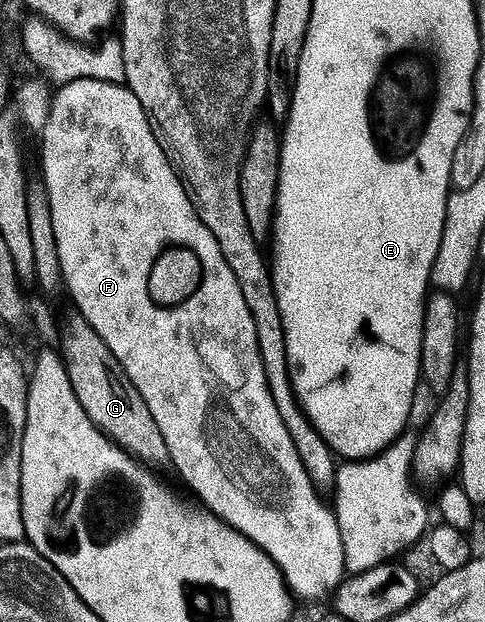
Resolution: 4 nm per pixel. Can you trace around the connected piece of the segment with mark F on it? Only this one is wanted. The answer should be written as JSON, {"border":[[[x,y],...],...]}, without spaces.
{"border":[[[76,79],[67,85],[59,85],[53,90],[48,119],[40,130],[40,137],[40,179],[48,191],[52,231],[56,233],[56,251],[60,255],[62,285],[74,300],[73,308],[82,313],[84,319],[88,319],[88,323],[96,331],[96,335],[100,335],[100,339],[108,343],[108,351],[116,355],[120,367],[128,375],[128,379],[132,379],[136,391],[144,395],[144,403],[148,403],[148,411],[152,411],[152,419],[156,419],[156,427],[160,427],[160,435],[164,435],[164,443],[168,443],[172,469],[182,476],[183,483],[199,497],[197,500],[205,508],[236,531],[240,531],[249,541],[256,543],[256,547],[260,547],[274,560],[286,580],[286,586],[295,598],[303,597],[306,601],[329,598],[342,584],[346,573],[344,543],[340,539],[336,515],[327,502],[326,505],[322,502],[322,497],[318,494],[321,493],[319,486],[312,483],[296,447],[292,444],[292,435],[288,435],[288,427],[284,427],[284,419],[280,419],[280,411],[276,411],[276,403],[272,403],[272,391],[268,391],[268,379],[264,379],[264,363],[258,350],[256,325],[252,323],[252,311],[248,311],[248,303],[244,303],[240,283],[236,283],[232,267],[228,267],[224,255],[220,255],[220,243],[216,243],[212,231],[208,231],[200,215],[196,215],[181,179],[176,175],[172,163],[164,155],[152,131],[144,107],[140,107],[140,99],[136,99],[136,95],[132,95],[132,91],[127,89],[125,84],[104,83],[100,79]]]}

